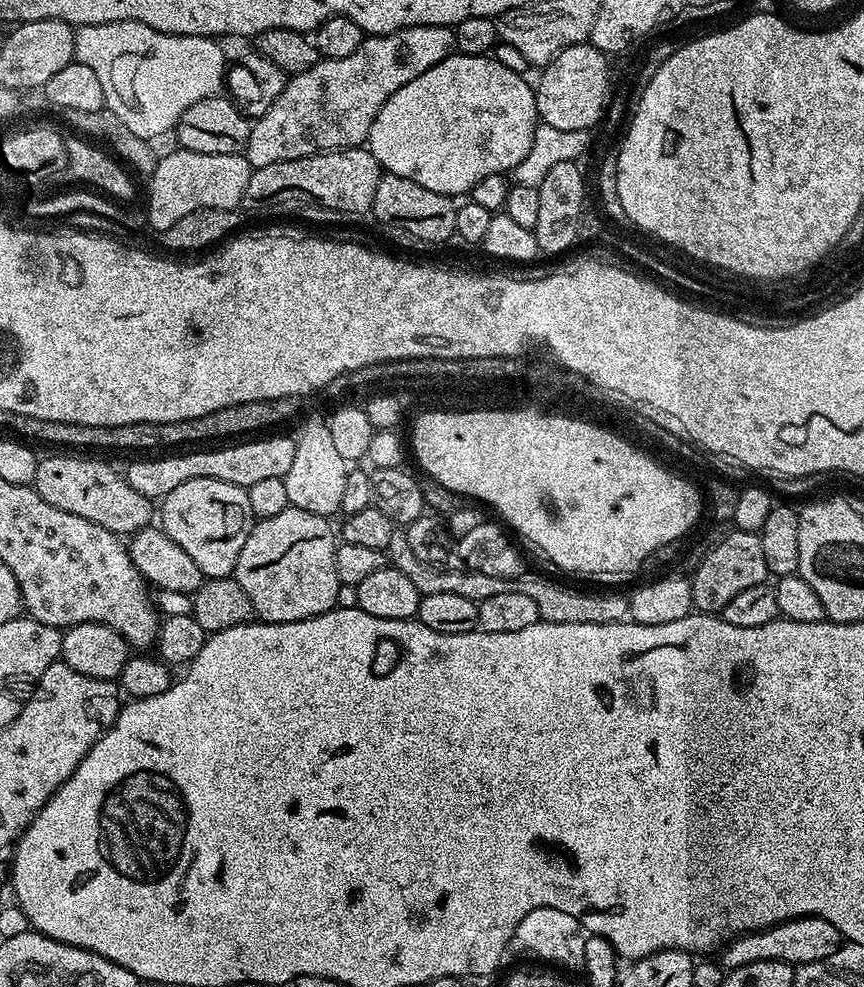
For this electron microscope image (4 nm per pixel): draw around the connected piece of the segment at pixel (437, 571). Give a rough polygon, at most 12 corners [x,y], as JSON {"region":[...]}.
{"region":[[408,533],[386,549],[421,594],[534,598],[546,624],[620,624],[628,596],[583,592],[540,576],[507,580],[431,568]]}

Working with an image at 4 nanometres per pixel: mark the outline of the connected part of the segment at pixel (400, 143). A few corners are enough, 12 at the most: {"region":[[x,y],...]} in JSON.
{"region":[[453,54],[378,110],[385,173],[460,198],[511,173],[536,93]]}

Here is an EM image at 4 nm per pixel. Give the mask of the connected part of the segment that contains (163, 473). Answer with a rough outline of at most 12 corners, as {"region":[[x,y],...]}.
{"region":[[268,434],[136,461],[134,490],[163,498],[194,478],[247,489],[284,478],[296,441]]}

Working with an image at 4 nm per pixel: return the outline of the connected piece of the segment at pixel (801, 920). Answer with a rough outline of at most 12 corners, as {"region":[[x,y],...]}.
{"region":[[826,918],[745,932],[723,945],[728,970],[759,960],[797,966],[839,950]]}

